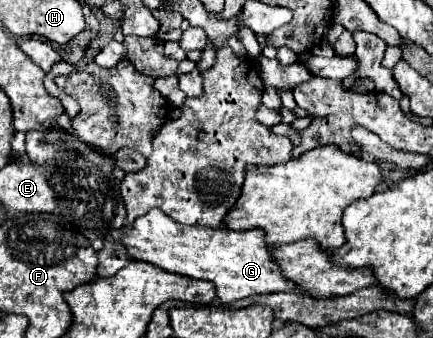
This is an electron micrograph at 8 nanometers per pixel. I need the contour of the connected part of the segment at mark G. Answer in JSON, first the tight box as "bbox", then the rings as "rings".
{"bbox":[106,209,298,305],"rings":[[[150,209],[134,221],[132,229],[122,227],[106,237],[122,241],[132,259],[150,261],[152,265],[172,273],[212,281],[216,285],[218,299],[226,305],[260,293],[298,293],[298,285],[282,273],[280,265],[272,257],[272,249],[266,243],[266,233],[262,229],[232,231],[224,227],[210,229],[200,225],[182,225],[162,213],[162,209]]]}

